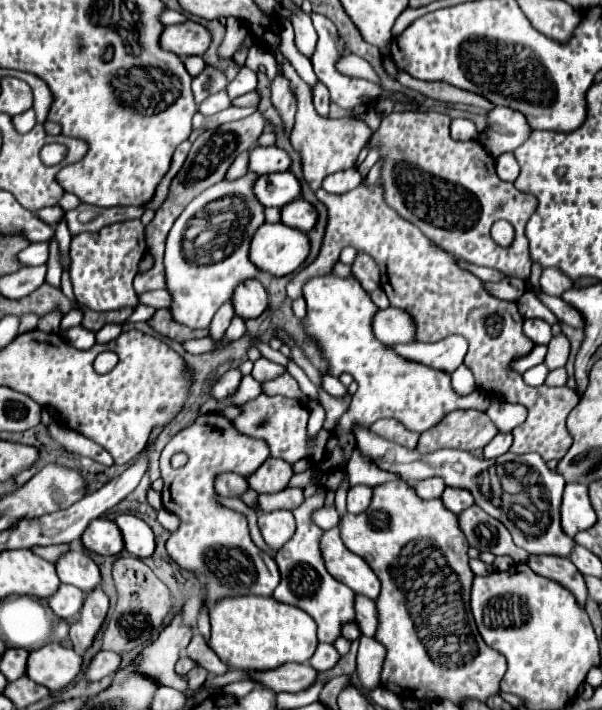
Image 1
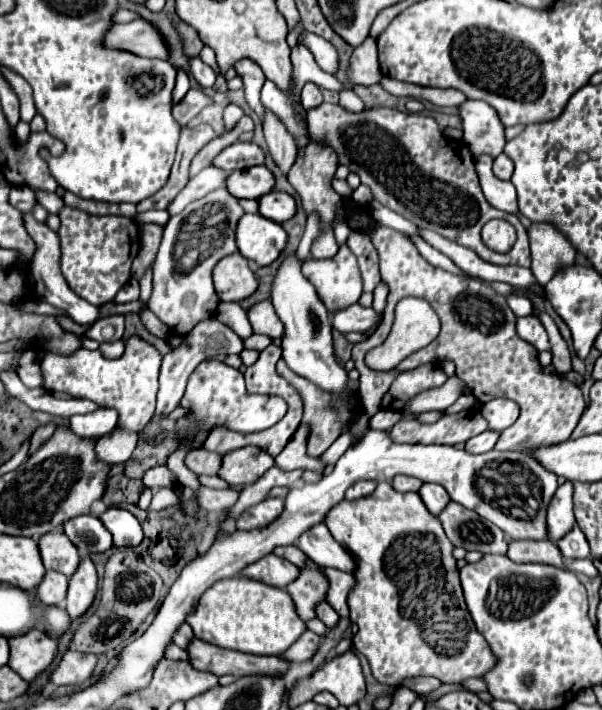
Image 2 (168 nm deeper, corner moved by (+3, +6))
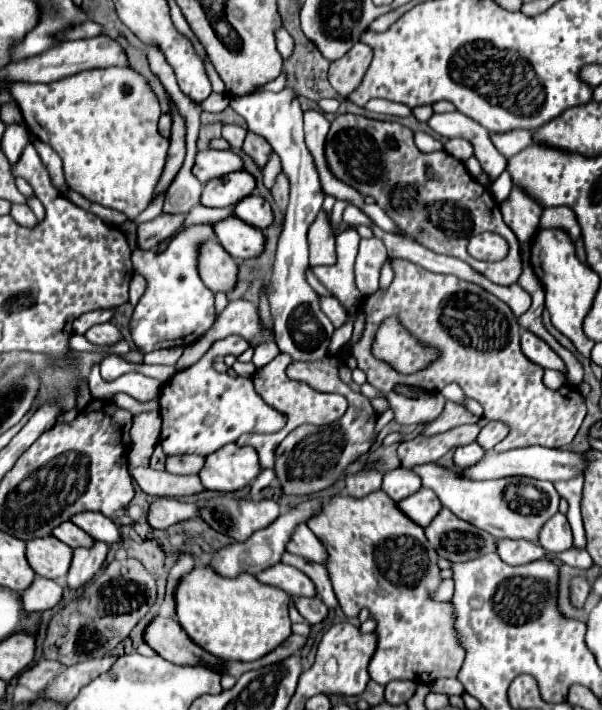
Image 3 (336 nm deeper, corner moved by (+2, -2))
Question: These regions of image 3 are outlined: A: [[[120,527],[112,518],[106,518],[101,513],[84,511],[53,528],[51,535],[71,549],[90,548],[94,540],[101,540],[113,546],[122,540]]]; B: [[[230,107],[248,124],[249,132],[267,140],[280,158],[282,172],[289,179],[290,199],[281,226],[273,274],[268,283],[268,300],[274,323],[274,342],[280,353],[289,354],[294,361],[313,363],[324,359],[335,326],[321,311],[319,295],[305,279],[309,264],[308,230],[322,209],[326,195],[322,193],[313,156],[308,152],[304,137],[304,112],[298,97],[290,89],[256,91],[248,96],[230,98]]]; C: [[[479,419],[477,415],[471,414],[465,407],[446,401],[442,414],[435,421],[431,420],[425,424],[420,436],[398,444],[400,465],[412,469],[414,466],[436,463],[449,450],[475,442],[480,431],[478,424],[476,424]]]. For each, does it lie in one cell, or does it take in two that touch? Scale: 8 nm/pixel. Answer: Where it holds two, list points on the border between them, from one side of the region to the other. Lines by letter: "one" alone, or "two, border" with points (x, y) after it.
A: two, border (70, 521), (82, 529), (94, 539)
B: one
C: two, border (475, 423), (452, 427), (447, 431), (432, 436), (421, 435)

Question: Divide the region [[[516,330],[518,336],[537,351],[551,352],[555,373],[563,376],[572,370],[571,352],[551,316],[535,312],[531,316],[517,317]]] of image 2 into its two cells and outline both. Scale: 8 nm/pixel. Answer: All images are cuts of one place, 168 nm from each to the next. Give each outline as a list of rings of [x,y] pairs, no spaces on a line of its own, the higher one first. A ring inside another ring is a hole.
[[[537,312],[531,316],[517,317],[516,330],[522,340],[526,340],[537,351],[549,351],[549,337],[542,322],[538,319]]]
[[[537,312],[537,316],[549,337],[549,352],[551,352],[552,355],[551,364],[554,366],[555,373],[561,376],[567,375],[567,373],[572,370],[571,352],[569,352],[568,345],[564,341],[558,326],[556,326],[556,322],[554,322],[551,316],[547,315],[545,312]]]

